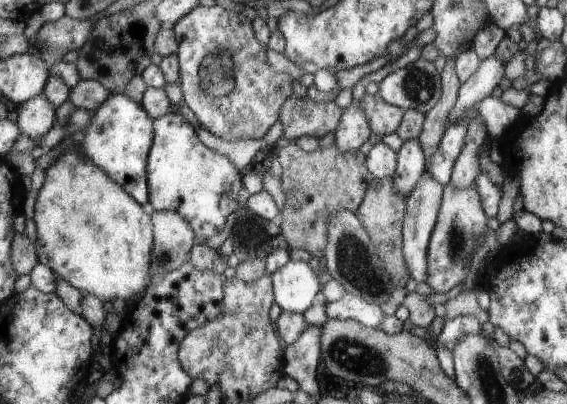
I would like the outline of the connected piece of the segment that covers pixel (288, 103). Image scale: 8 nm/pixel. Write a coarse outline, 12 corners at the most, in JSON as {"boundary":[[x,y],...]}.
{"boundary":[[292,94],[280,111],[290,142],[320,140],[338,130],[346,111],[334,100]]}

